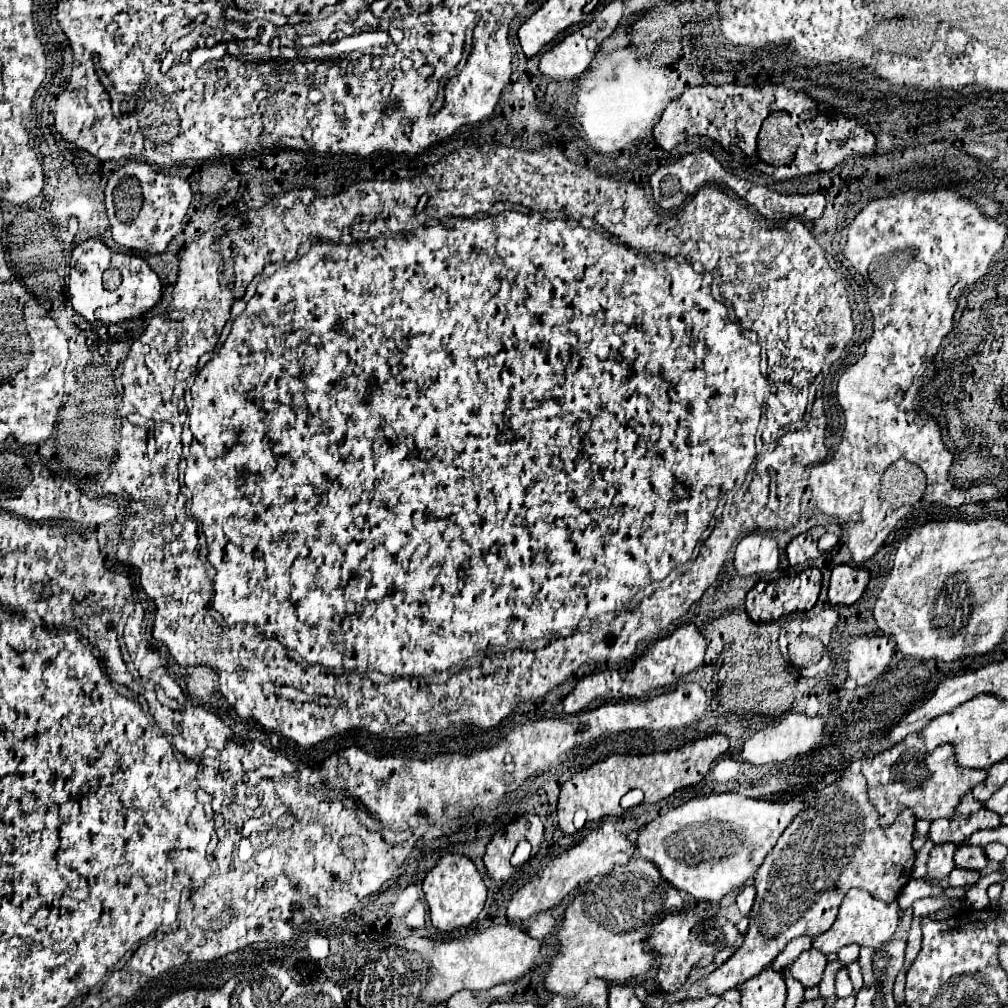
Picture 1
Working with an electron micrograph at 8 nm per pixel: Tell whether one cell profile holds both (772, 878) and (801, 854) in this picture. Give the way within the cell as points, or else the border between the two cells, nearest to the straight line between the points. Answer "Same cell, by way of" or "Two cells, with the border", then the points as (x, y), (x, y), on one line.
Same cell, by way of (783, 862)

